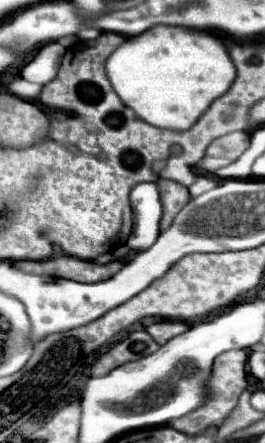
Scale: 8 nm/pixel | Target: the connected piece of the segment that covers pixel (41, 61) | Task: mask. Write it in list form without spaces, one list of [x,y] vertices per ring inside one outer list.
[[[51,42],[45,44],[37,56],[21,70],[21,76],[29,82],[37,82],[37,84],[47,84],[55,78],[61,58],[65,54],[65,48],[59,42]]]

